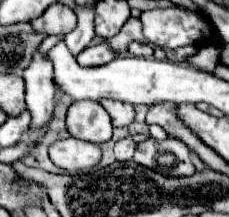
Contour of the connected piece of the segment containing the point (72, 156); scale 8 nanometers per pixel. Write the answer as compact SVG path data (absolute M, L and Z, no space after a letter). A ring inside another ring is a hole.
M70 137L50 145L50 159L66 171L84 171L100 163L102 151L94 143Z

